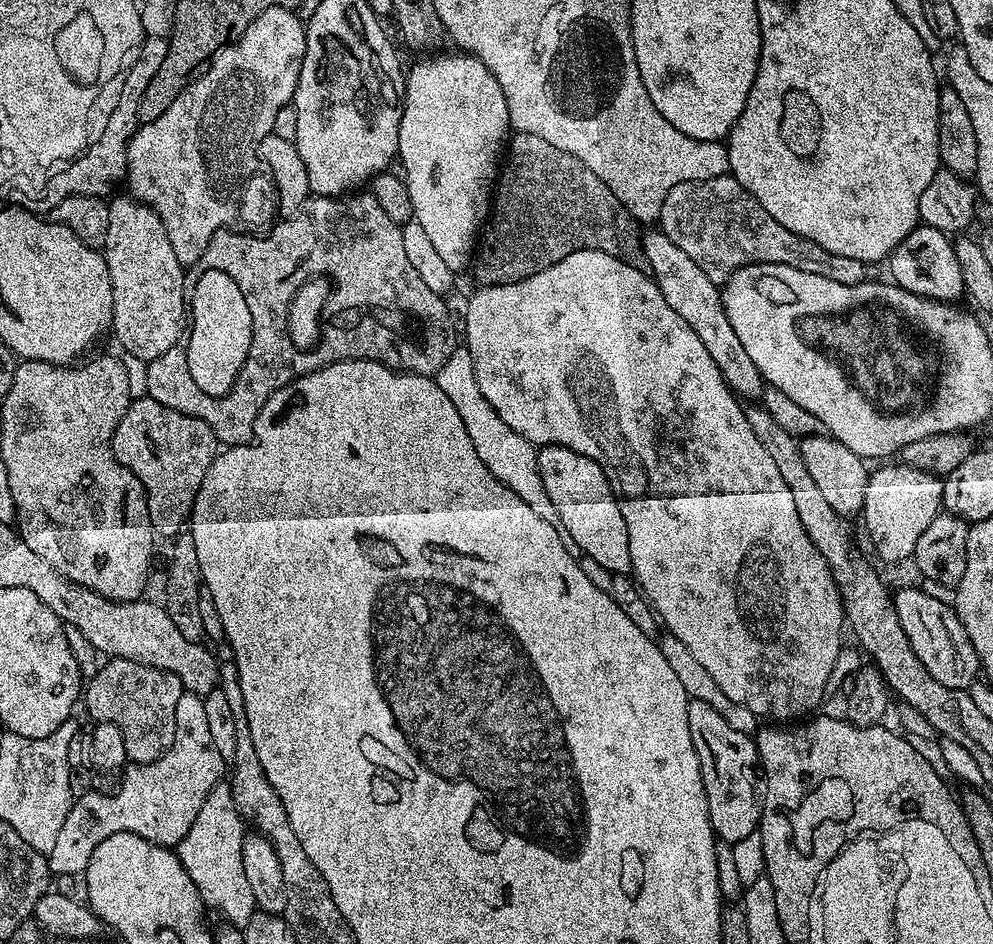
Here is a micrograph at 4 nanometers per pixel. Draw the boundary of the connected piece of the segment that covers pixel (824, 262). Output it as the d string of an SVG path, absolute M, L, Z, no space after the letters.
M731 174L674 186L666 194L666 202L662 202L658 228L678 250L683 250L700 269L706 270L706 278L718 286L747 264L794 266L794 270L818 274L818 278L830 278L830 282L842 282L842 286L854 286L866 280L865 261L830 254L818 242L786 230Z

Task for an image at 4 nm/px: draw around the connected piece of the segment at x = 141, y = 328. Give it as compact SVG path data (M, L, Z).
M123 195L108 204L110 226L102 249L112 283L111 331L116 332L117 342L134 359L147 362L162 358L184 332L186 268L178 262L174 246L170 246L170 234L166 234L166 226L162 226L162 218L158 218L151 204Z

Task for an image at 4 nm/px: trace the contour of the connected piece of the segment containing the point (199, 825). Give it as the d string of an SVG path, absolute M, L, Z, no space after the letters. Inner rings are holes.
M221 782L210 790L194 826L182 838L178 845L178 855L186 874L198 886L200 897L209 909L217 908L232 926L243 926L248 923L252 913L257 911L254 894L246 882L246 870L242 870L242 846L246 835L245 817L241 816L238 806L232 797L231 783Z

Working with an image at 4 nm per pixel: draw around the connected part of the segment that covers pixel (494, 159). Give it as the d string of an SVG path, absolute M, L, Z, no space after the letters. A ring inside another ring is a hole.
M428 54L420 60L412 69L407 69L404 81L404 94L402 97L402 118L398 130L398 164L401 164L404 181L410 190L410 202L412 214L415 220L423 226L426 234L432 240L437 253L444 259L446 266L457 274L463 273L473 263L474 253L478 247L478 237L482 232L482 222L487 221L490 215L490 205L494 199L494 185L498 179L498 169L502 163L502 153L506 148L506 141L510 136L508 122L508 107L506 96L502 94L502 86L498 86L498 78L486 70L486 66L477 56L467 54L455 54L456 56L440 56L444 54Z

